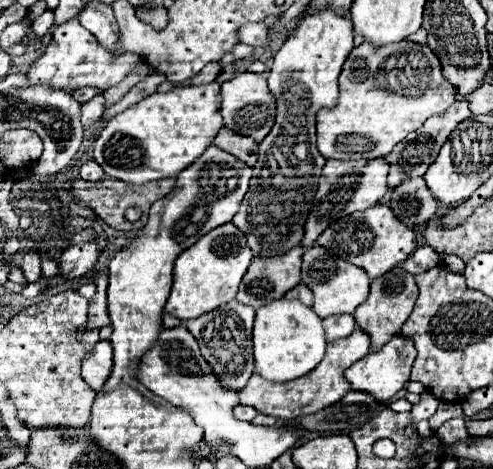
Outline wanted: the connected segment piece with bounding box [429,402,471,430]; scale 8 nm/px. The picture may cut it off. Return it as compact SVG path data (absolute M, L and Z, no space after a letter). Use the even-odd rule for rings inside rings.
M439 402L439 408L437 408L437 412L429 418L429 424L431 424L433 430L437 430L441 424L445 424L445 422L451 420L451 418L463 418L465 422L471 422L471 418L463 414L463 408L461 408L459 402Z

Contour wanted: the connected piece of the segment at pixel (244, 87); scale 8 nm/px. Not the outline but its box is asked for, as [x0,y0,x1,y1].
[221,72,275,142]

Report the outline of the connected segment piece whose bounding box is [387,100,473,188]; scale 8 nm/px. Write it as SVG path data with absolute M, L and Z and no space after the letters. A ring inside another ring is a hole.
M457 100L453 102L445 114L441 116L431 116L417 132L409 134L405 140L401 140L393 150L391 154L387 156L387 160L391 162L391 170L389 170L389 186L395 188L401 180L405 180L405 176L413 178L413 176L423 176L425 170L431 166L433 158L437 158L441 146L447 142L449 134L467 118L471 118L473 112L469 110L469 102L467 100Z

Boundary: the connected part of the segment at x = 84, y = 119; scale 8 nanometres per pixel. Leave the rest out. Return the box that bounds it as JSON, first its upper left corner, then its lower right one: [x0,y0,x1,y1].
[81,94,105,128]

